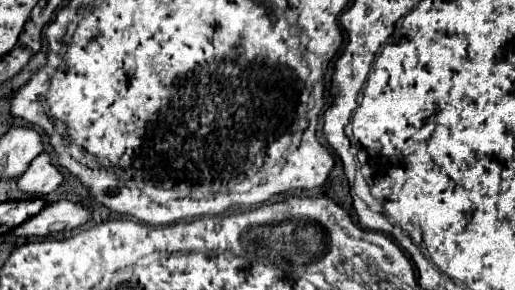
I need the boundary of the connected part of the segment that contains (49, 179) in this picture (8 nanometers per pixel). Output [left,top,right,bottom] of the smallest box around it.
[18,153,62,195]

